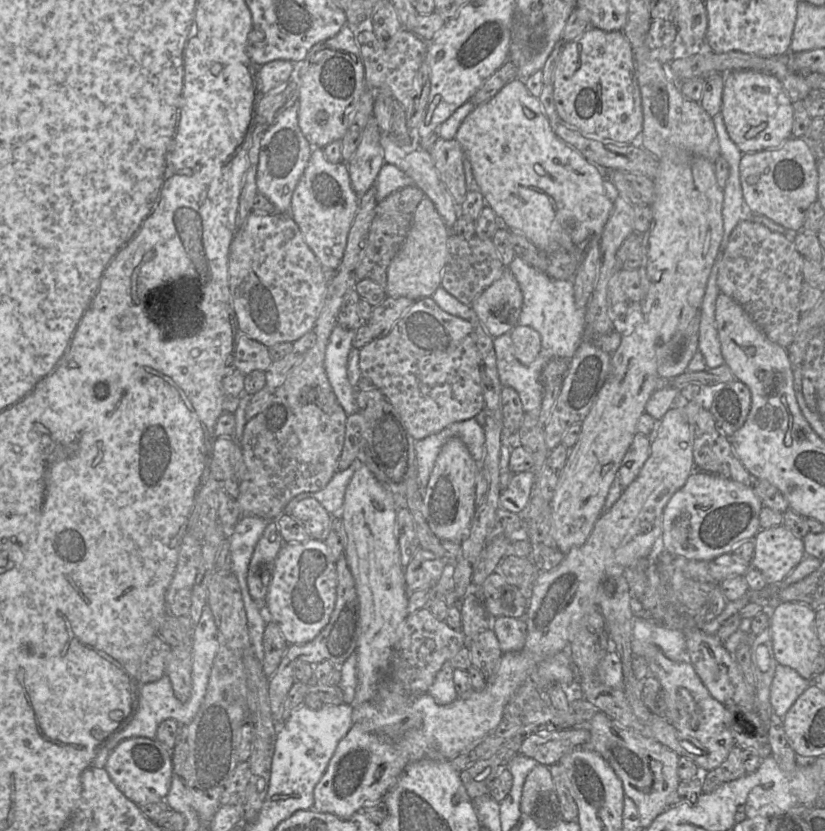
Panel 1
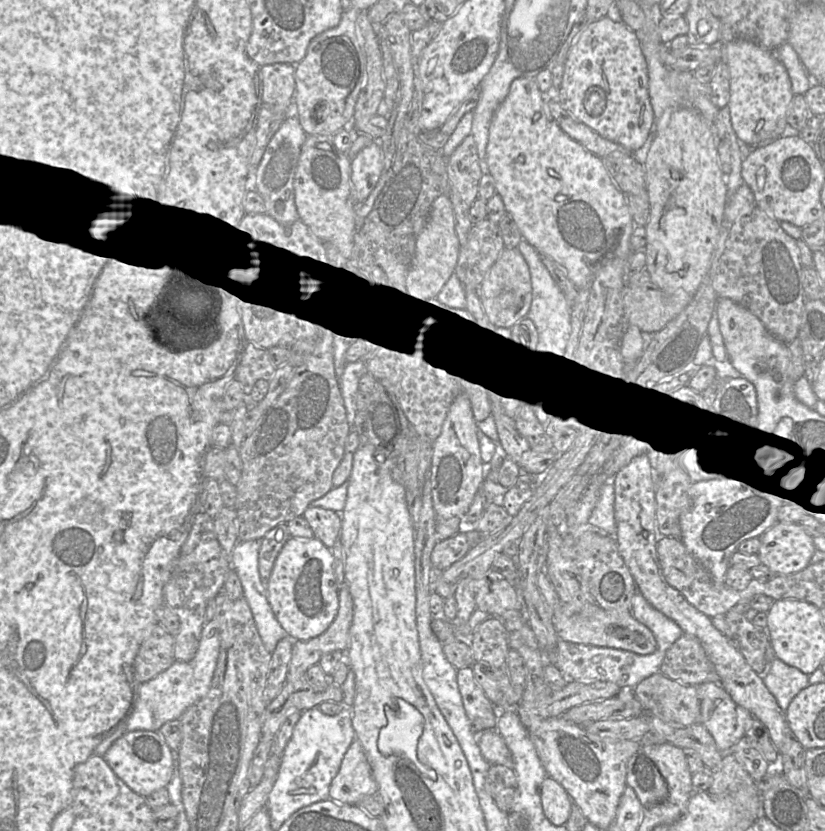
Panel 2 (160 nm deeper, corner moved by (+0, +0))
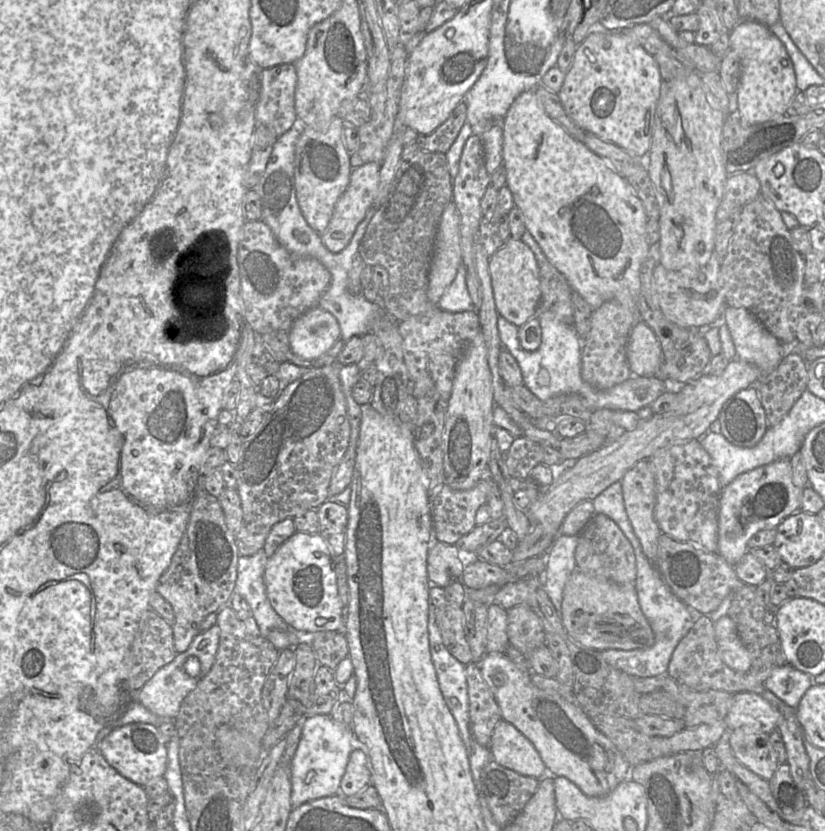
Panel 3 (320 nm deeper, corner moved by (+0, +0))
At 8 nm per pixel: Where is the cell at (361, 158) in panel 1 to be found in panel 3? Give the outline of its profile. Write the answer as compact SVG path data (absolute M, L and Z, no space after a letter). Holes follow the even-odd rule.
M369 162L352 169L350 182L345 192L337 201L332 218L321 234L321 239L326 248L332 253L341 252L350 242L358 224L364 219L377 193L380 177L380 164Z

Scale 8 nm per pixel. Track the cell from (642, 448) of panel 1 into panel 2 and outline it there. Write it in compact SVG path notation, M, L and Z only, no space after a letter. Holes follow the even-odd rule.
M643 451L637 454L614 476L616 540L619 552L633 576L637 592L641 593L654 608L677 623L684 634L692 635L700 641L719 676L720 685L737 704L746 708L754 718L768 728L772 743L781 753L783 742L793 735L785 711L766 687L763 675L757 674L751 668L742 653L713 625L710 617L691 605L663 576L657 554L657 543L660 538L656 520L658 477L659 468L655 451Z

